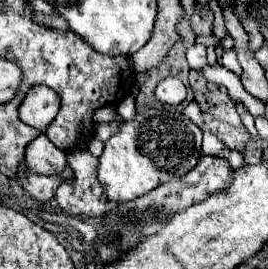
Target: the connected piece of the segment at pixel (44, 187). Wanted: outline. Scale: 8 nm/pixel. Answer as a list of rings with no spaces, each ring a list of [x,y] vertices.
[[[70,168],[66,170],[66,176],[40,176],[40,174],[26,172],[24,192],[26,192],[32,200],[36,200],[36,202],[40,202],[40,204],[46,204],[46,202],[50,202],[50,200],[54,198],[56,188],[58,188],[62,182],[70,180],[72,176],[74,176],[74,174],[70,172]]]

